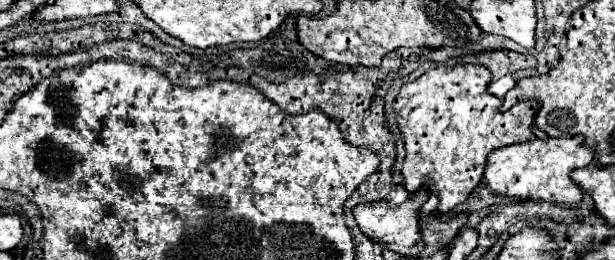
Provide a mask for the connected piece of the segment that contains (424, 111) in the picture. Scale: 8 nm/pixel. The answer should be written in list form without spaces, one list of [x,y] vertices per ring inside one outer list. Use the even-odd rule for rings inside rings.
[[[456,64],[456,66],[438,66],[424,72],[414,82],[406,82],[400,86],[394,108],[400,112],[400,130],[404,134],[404,146],[406,146],[406,160],[402,166],[404,176],[404,188],[406,192],[414,194],[420,188],[438,196],[438,212],[448,214],[456,204],[464,202],[470,192],[480,184],[486,158],[492,150],[500,146],[510,146],[516,142],[528,142],[532,140],[532,132],[528,128],[534,128],[534,120],[524,120],[524,114],[510,114],[500,112],[500,98],[488,94],[486,86],[490,82],[492,74],[486,66],[480,64]]]

